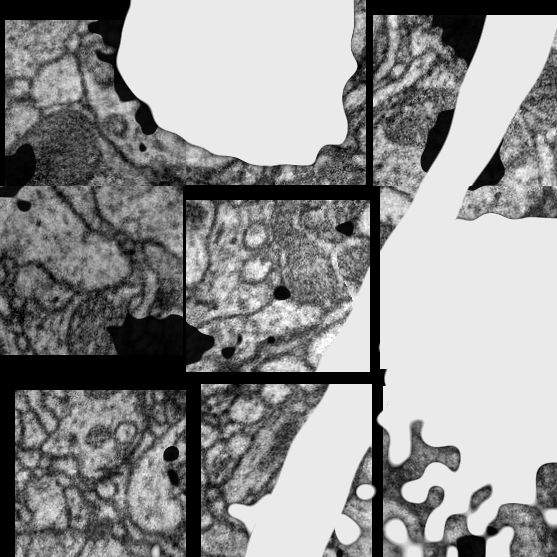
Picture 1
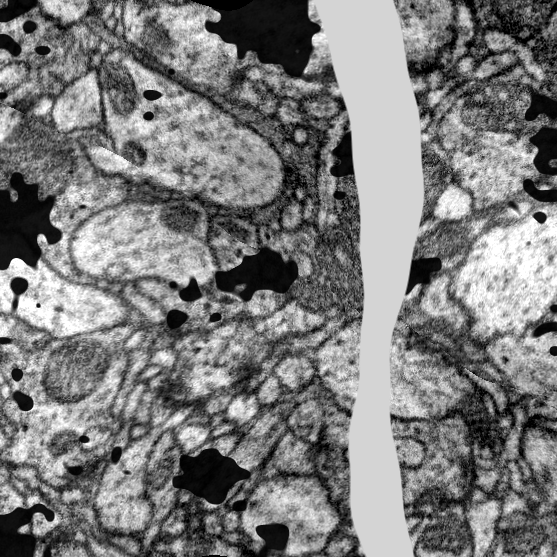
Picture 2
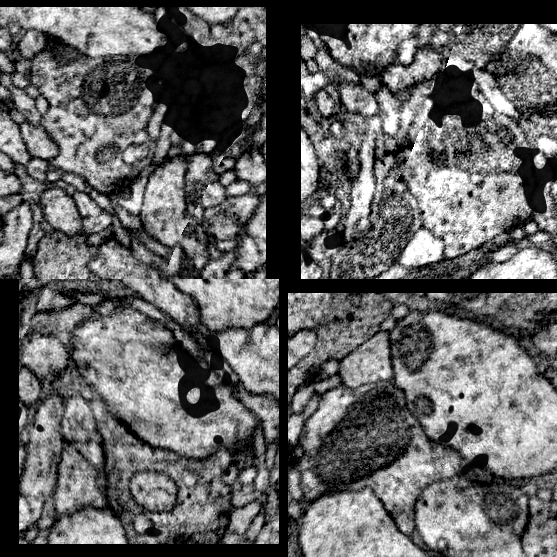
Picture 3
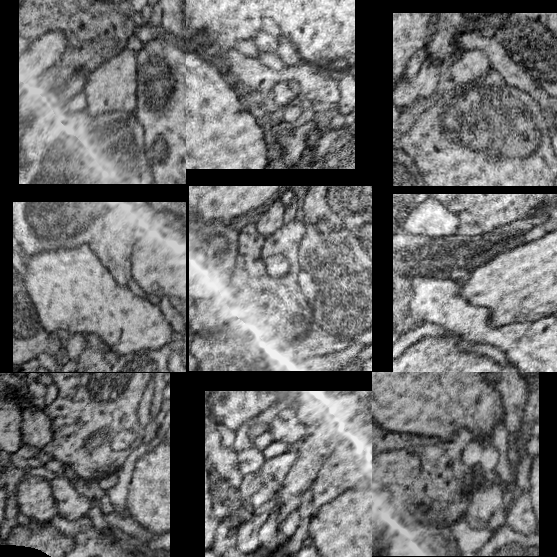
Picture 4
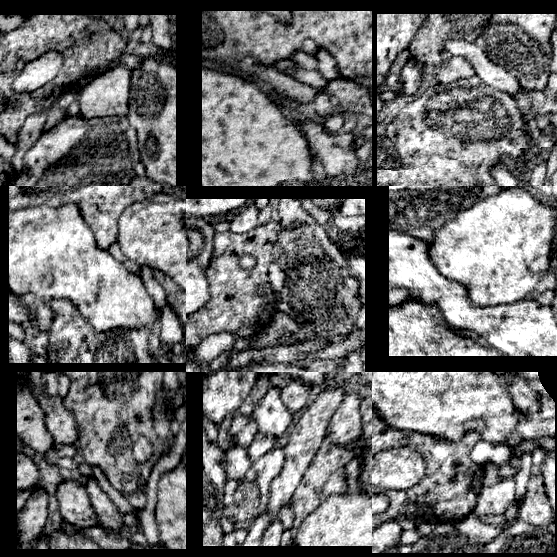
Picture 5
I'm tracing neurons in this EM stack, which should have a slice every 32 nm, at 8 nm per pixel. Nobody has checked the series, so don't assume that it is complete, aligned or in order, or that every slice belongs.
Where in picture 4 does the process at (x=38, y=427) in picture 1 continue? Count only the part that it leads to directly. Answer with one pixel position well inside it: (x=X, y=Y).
(x=35, y=426)

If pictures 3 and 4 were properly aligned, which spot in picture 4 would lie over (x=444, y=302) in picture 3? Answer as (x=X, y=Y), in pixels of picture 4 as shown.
(x=180, y=36)

